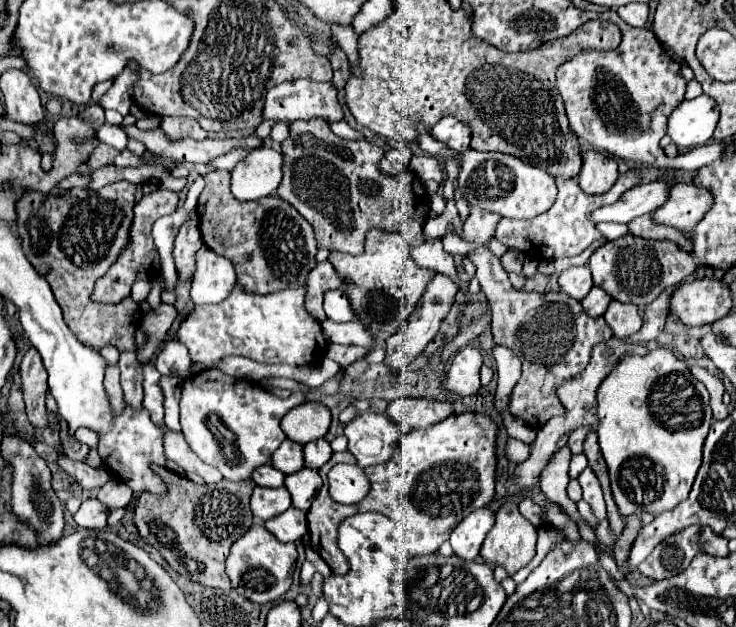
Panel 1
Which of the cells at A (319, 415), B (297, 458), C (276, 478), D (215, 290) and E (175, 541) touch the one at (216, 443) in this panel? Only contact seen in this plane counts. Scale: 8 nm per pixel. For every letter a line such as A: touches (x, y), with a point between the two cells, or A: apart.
A: touches (286, 413)
B: touches (276, 449)
C: touches (258, 467)
D: apart
E: touches (236, 481)

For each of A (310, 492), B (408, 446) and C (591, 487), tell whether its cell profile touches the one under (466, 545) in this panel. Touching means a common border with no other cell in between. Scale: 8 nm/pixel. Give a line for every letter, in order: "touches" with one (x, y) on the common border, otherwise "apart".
A: apart
B: touches (463, 518)
C: apart

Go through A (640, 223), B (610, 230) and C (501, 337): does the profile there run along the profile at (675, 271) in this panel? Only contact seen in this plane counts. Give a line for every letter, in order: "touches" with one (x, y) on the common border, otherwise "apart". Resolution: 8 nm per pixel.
A: touches (672, 242)
B: touches (619, 238)
C: touches (587, 312)

